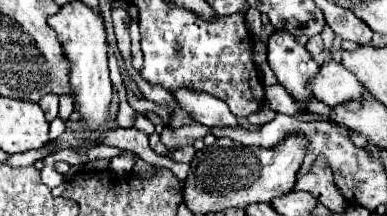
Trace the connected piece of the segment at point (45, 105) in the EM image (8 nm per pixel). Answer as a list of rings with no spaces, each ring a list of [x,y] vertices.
[[[48,93],[46,97],[42,97],[40,107],[42,107],[44,115],[46,115],[46,121],[48,121],[48,123],[50,123],[50,121],[54,121],[54,119],[58,117],[58,95]]]

